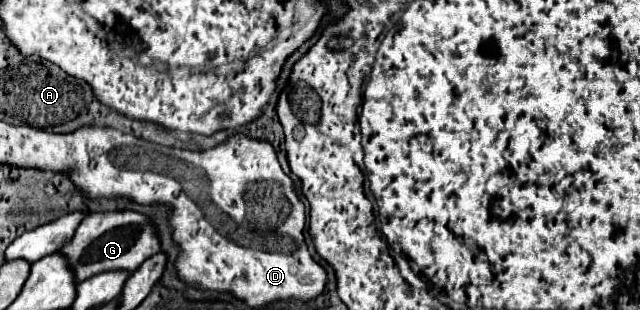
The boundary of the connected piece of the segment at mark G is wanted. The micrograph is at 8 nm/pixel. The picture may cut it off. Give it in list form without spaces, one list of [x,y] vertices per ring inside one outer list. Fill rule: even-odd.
[[[134,211],[116,213],[90,213],[78,225],[70,243],[66,243],[58,253],[68,259],[70,269],[74,269],[76,283],[104,273],[104,271],[136,271],[148,257],[160,251],[160,243],[150,219]]]

